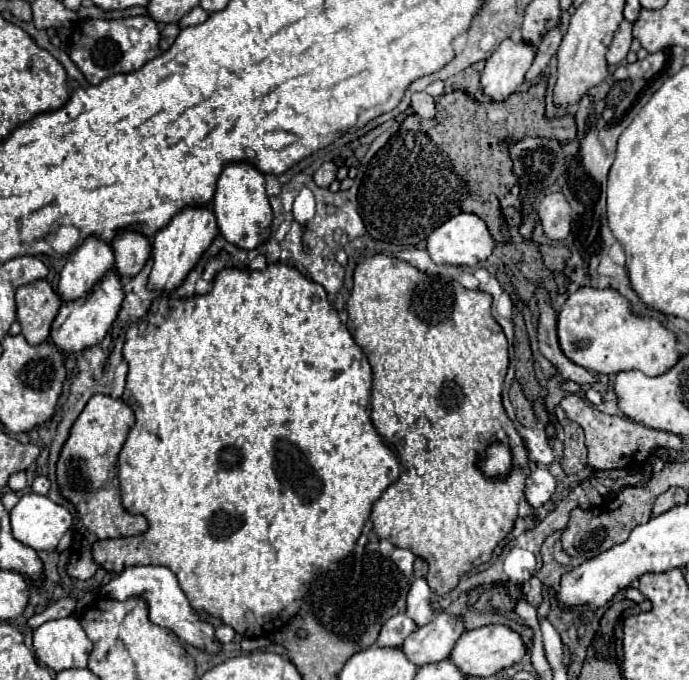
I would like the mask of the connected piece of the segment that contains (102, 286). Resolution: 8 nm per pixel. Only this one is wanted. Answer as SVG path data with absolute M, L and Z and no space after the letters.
M110 269L94 287L90 293L82 295L80 299L76 301L68 301L68 303L62 303L60 307L60 313L58 317L54 319L52 323L52 341L54 345L64 351L64 353L78 353L78 351L84 351L86 347L94 347L94 343L100 343L110 325L114 323L118 311L120 311L120 305L124 301L124 289L122 289L122 281L118 277L118 273L114 269Z

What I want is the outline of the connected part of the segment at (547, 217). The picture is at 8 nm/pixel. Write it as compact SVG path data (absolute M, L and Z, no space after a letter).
M554 193L540 201L538 215L544 227L544 233L552 241L562 241L571 233L570 205L564 195Z

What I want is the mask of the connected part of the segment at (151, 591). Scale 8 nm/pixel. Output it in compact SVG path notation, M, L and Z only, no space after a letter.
M138 565L138 567L124 569L116 579L112 579L108 585L102 587L102 593L112 599L128 599L134 595L144 595L144 599L148 601L148 607L150 607L152 623L174 631L180 637L180 641L184 641L192 647L204 649L208 655L216 655L222 649L222 643L216 639L216 627L208 619L202 619L200 613L192 609L186 593L180 589L176 575L168 567Z

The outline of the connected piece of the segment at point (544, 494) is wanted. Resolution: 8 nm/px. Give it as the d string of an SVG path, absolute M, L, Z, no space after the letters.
M534 465L532 473L526 479L526 499L536 509L542 503L546 503L556 487L556 479L550 475L550 471L542 465Z

